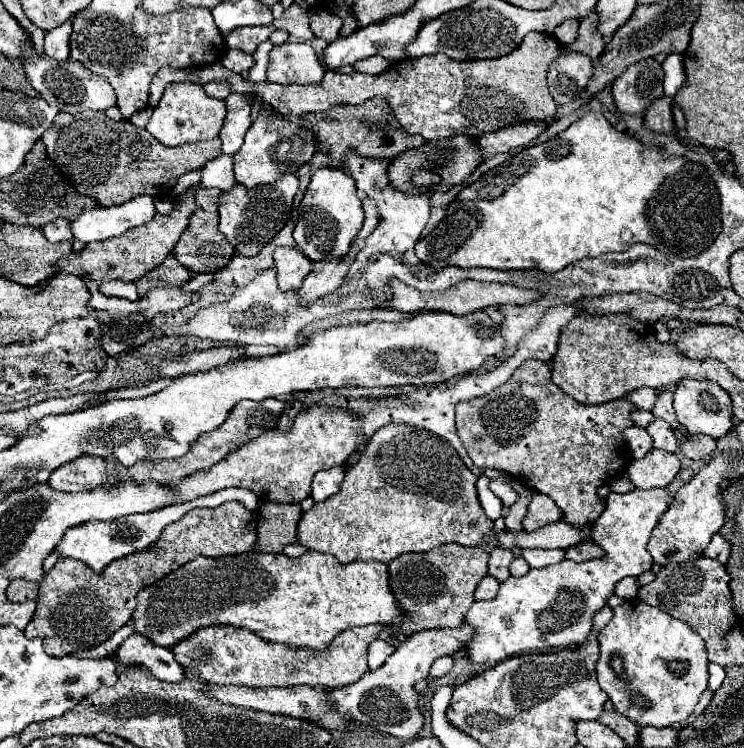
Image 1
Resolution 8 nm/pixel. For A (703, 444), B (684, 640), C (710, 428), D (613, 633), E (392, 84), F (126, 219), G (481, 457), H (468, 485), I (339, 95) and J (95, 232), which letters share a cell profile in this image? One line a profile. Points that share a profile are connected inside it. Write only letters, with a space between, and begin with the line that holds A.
A
B D
C
E I
F J
G
H

